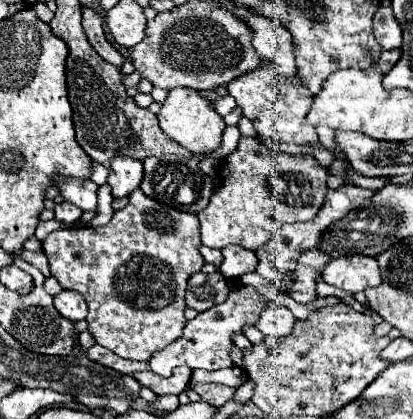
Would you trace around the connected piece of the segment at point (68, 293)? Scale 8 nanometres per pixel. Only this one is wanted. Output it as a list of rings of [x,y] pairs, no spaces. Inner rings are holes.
[[[62,290],[54,298],[54,306],[56,306],[56,310],[58,310],[60,316],[64,316],[66,320],[72,320],[72,322],[84,320],[86,312],[88,312],[84,296],[78,294],[78,292],[72,292],[72,290]]]

